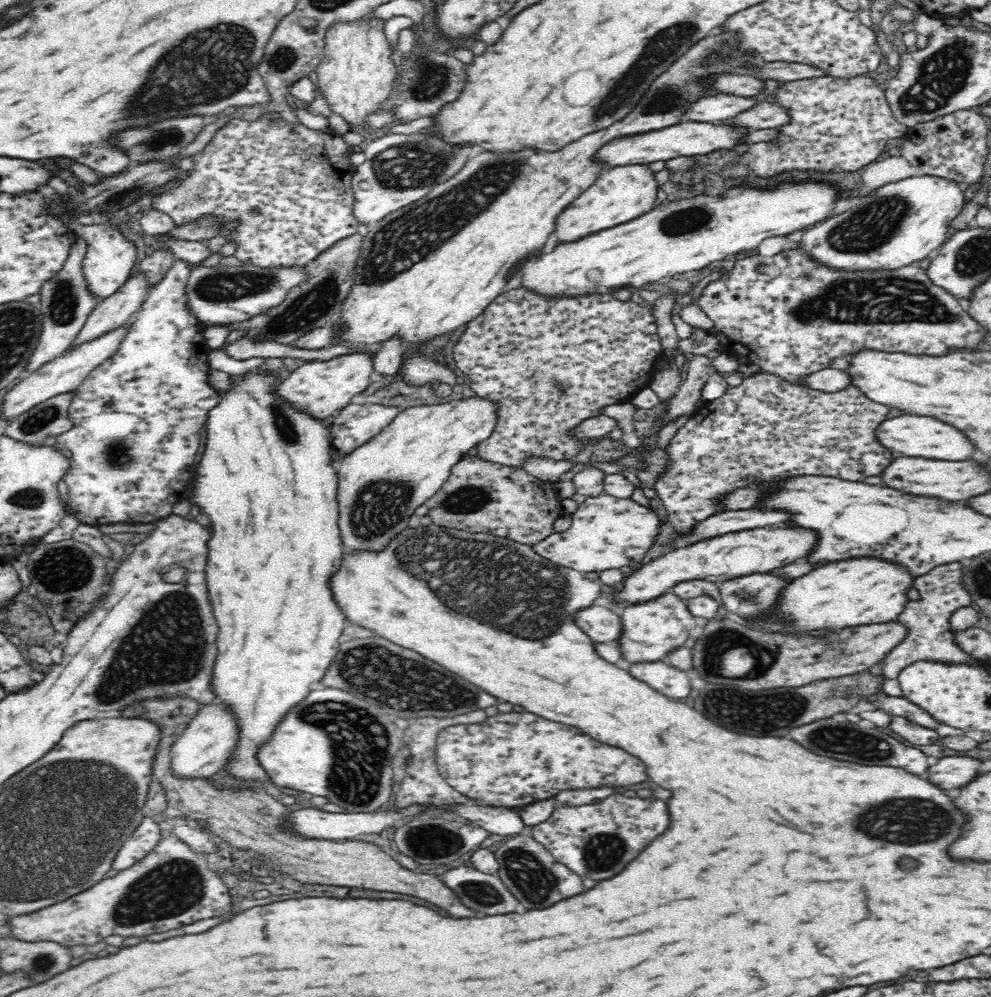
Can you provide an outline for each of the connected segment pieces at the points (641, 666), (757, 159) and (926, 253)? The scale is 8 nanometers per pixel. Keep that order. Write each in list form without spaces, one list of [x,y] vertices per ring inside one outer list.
[[[664,660],[635,662],[628,668],[630,676],[656,689],[670,699],[686,698],[691,690],[685,670],[669,665]]]
[[[868,76],[850,79],[825,78],[788,81],[776,90],[774,104],[786,106],[792,122],[778,128],[780,136],[773,142],[748,146],[754,154],[752,172],[770,178],[780,170],[856,170],[868,166],[885,150],[889,140],[904,137],[908,128],[900,124],[888,107],[882,86]]]
[[[917,172],[915,176],[882,186],[870,196],[862,196],[862,200],[852,200],[852,208],[836,216],[836,220],[828,220],[828,224],[820,224],[801,234],[798,249],[813,262],[836,272],[898,270],[922,262],[938,251],[946,242],[950,222],[960,214],[965,204],[964,190],[960,185],[939,176]]]

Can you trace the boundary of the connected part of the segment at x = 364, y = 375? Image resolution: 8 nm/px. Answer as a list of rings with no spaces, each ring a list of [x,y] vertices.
[[[352,351],[328,360],[306,361],[283,380],[278,386],[278,393],[286,397],[294,407],[325,419],[335,410],[350,404],[356,394],[364,392],[371,383],[370,376],[374,370],[374,356],[370,351]]]

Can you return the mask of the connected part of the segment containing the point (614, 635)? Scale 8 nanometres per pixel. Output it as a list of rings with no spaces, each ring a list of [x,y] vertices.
[[[594,606],[581,611],[577,615],[576,624],[580,624],[584,632],[598,644],[617,644],[618,640],[622,640],[622,618],[604,606]]]

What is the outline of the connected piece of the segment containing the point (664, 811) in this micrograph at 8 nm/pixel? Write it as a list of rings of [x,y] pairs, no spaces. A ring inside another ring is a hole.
[[[614,793],[598,804],[584,804],[581,806],[558,805],[548,820],[534,826],[526,825],[521,835],[533,838],[543,844],[549,853],[559,862],[565,864],[570,870],[582,876],[582,880],[606,880],[620,874],[644,848],[648,848],[660,834],[670,828],[670,812],[668,804],[658,798],[626,797]]]

